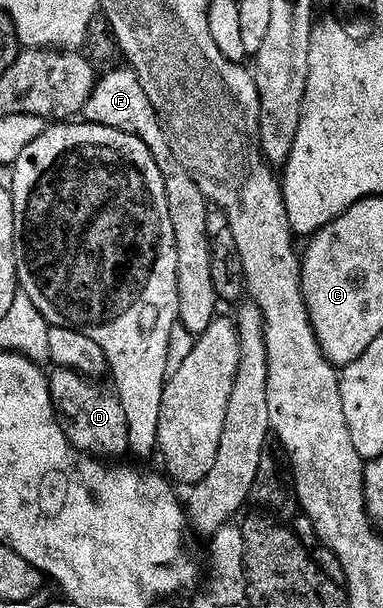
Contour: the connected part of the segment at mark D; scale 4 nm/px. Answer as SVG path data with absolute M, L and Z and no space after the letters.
M57 367L52 371L48 379L53 405L73 448L101 459L109 459L112 453L126 452L129 449L127 414L116 392L100 389L95 382L85 378L88 376L84 372L72 367Z

